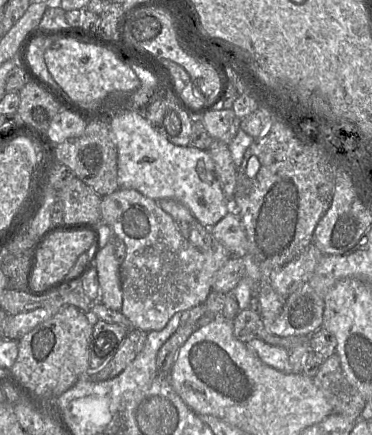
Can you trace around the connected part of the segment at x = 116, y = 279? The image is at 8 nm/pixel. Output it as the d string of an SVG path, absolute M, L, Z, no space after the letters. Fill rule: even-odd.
M114 238L101 248L97 260L100 297L99 301L112 310L121 311L123 304L121 264L115 255Z

